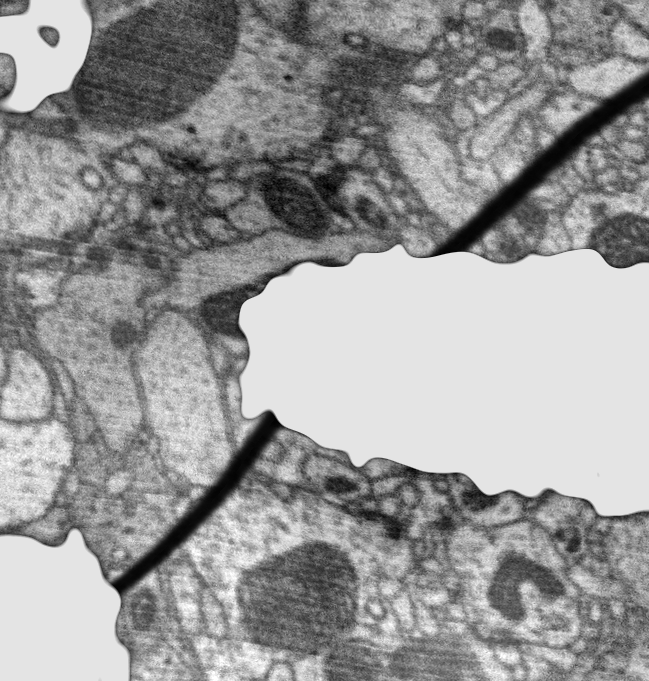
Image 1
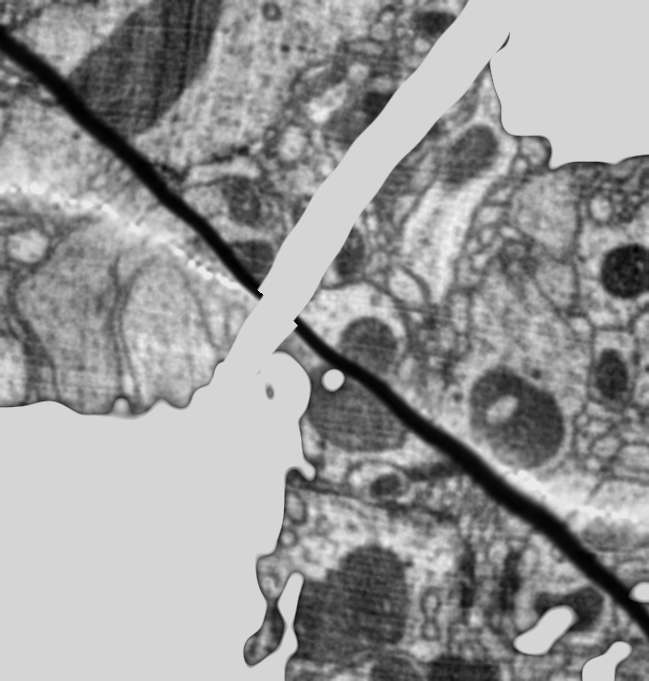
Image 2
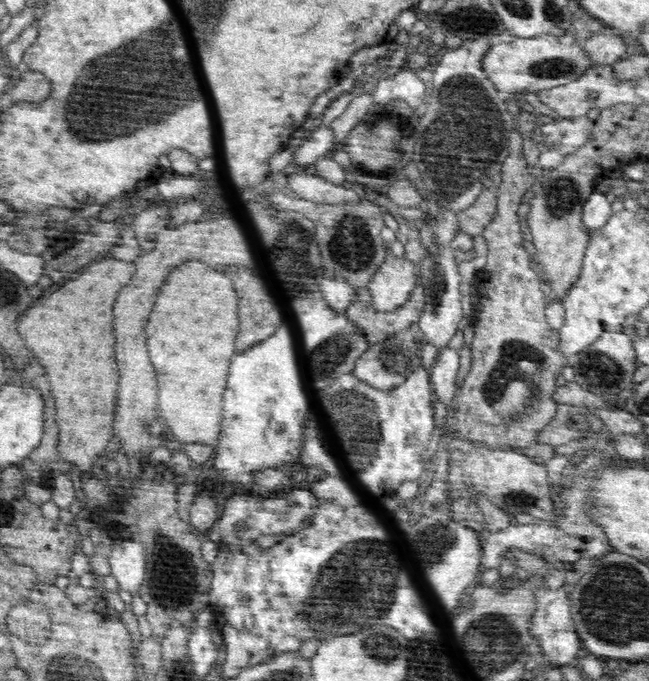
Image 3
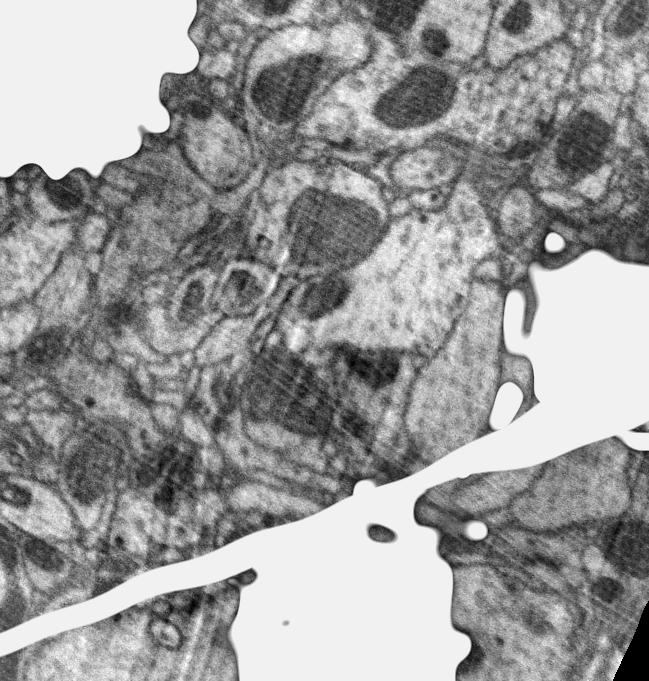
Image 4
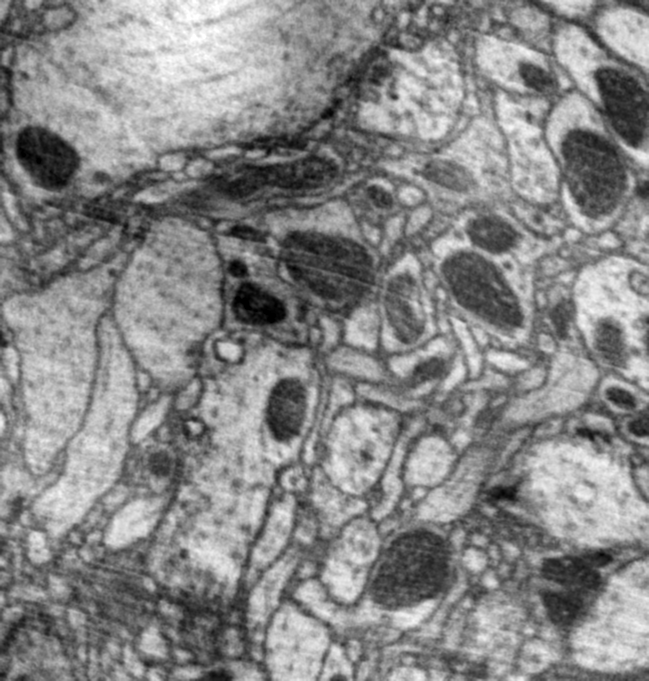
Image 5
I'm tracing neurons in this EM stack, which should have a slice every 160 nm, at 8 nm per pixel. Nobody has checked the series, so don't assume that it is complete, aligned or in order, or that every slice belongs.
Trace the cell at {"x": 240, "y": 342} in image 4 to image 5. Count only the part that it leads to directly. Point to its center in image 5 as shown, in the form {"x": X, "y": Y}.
{"x": 361, "y": 330}

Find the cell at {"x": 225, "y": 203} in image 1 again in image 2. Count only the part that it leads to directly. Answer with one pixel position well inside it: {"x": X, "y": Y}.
{"x": 207, "y": 173}

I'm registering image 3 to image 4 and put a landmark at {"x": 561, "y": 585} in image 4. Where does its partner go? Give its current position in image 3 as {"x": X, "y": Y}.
{"x": 40, "y": 224}

